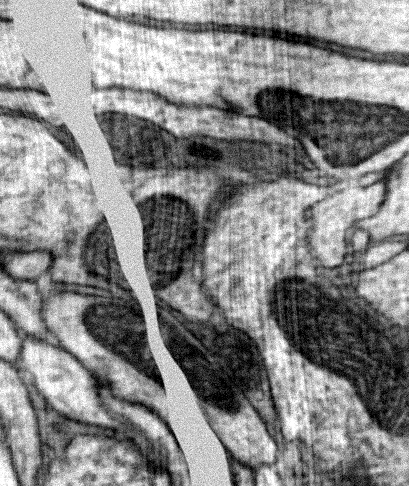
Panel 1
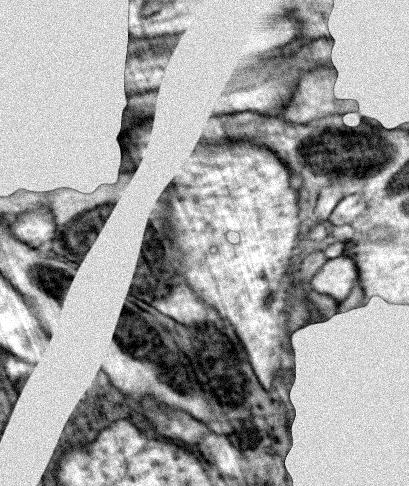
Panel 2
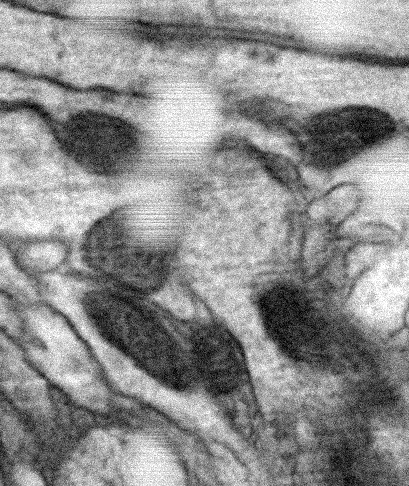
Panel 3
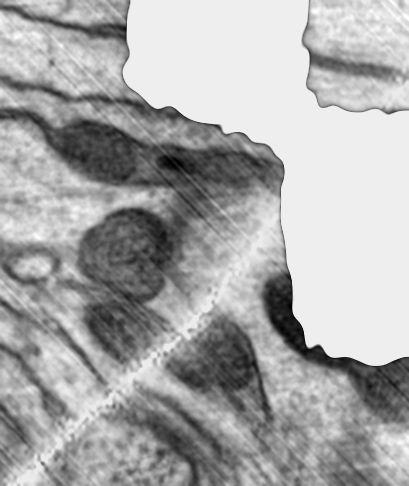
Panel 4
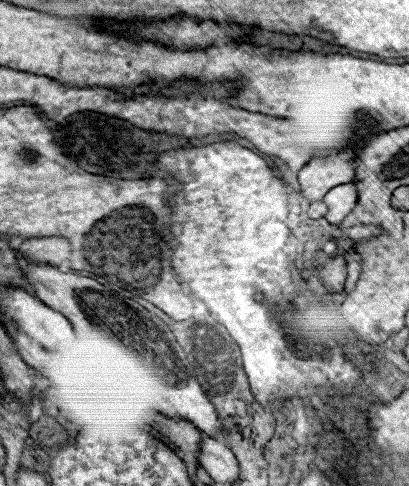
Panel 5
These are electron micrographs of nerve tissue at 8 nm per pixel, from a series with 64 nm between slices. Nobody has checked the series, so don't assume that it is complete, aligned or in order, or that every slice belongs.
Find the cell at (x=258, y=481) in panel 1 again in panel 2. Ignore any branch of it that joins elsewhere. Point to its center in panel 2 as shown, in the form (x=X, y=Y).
(x=219, y=452)

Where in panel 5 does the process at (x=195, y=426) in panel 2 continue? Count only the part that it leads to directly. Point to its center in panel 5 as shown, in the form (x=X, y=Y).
(x=182, y=434)

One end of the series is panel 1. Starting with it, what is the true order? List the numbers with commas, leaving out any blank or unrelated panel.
1, 4, 3, 5, 2

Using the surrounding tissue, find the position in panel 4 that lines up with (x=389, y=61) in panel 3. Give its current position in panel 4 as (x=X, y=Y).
(x=384, y=70)

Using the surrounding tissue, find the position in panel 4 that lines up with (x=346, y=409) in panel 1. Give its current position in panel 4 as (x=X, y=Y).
(x=343, y=405)

